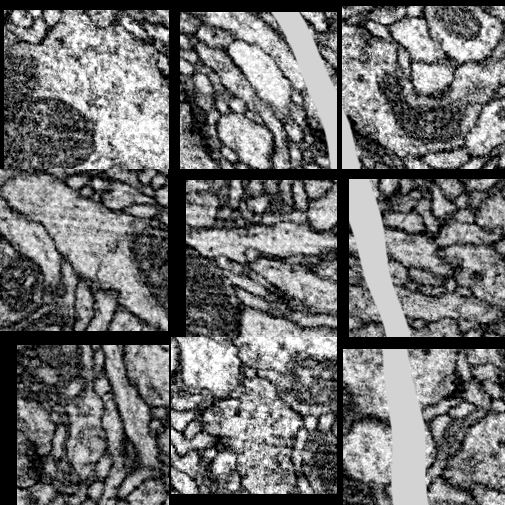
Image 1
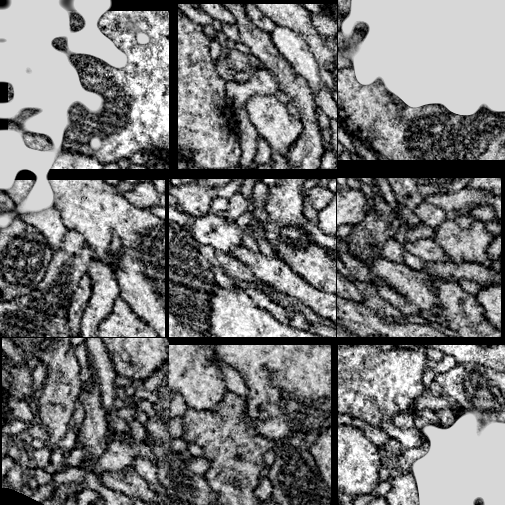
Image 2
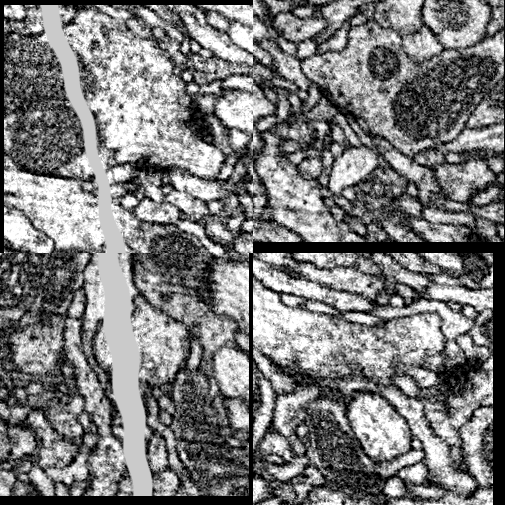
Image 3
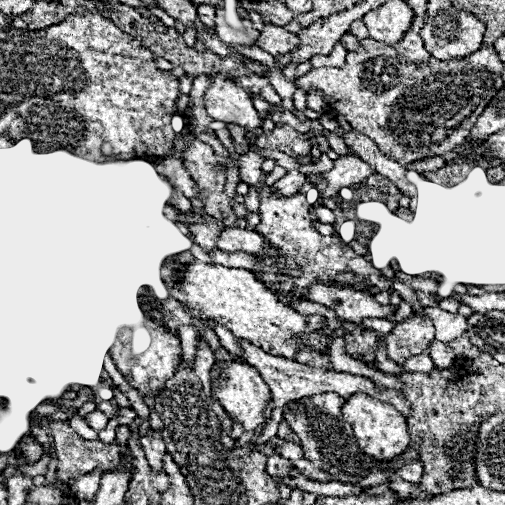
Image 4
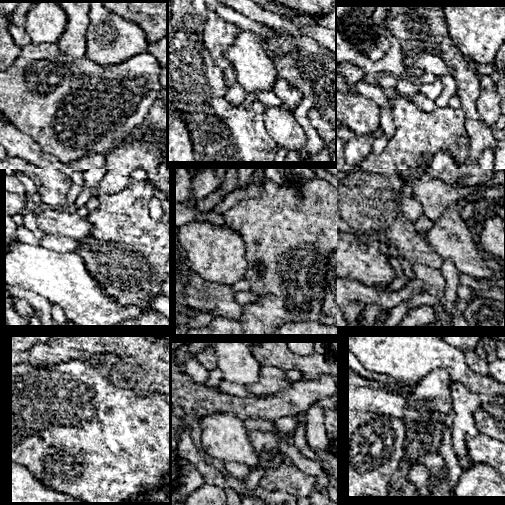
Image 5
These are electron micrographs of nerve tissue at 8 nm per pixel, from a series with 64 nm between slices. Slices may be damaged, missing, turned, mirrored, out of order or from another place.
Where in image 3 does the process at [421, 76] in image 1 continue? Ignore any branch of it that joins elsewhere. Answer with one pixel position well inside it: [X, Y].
[421, 46]

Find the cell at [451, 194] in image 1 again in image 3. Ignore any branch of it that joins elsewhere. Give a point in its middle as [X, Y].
[429, 159]

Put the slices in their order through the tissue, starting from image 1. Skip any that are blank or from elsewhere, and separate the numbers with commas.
1, 2, 3, 4, 5

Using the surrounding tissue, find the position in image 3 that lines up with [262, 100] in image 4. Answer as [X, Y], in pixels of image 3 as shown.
[270, 87]

